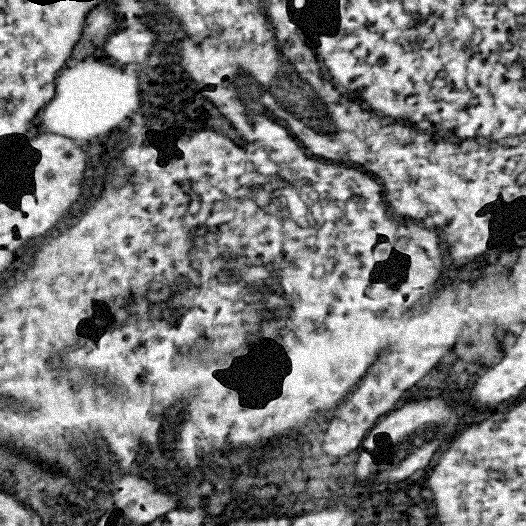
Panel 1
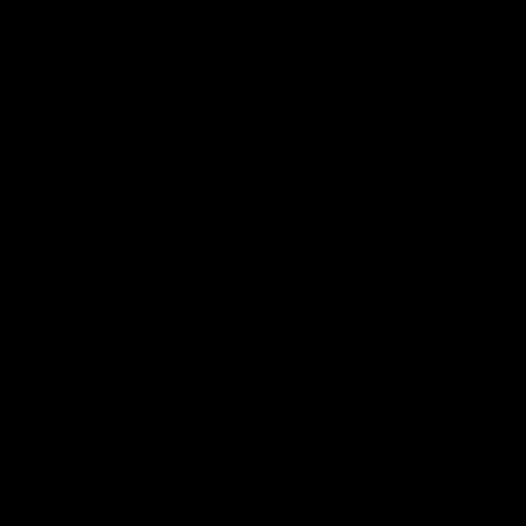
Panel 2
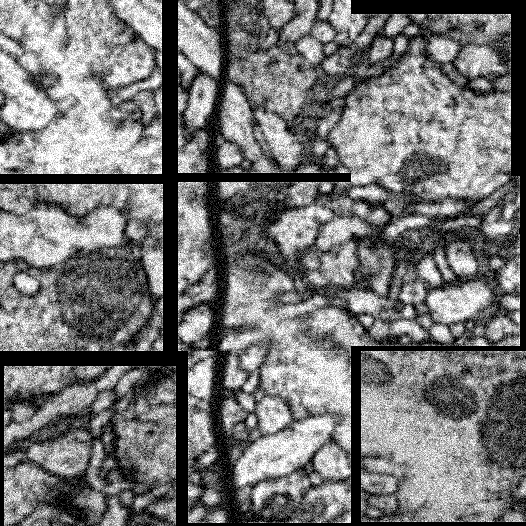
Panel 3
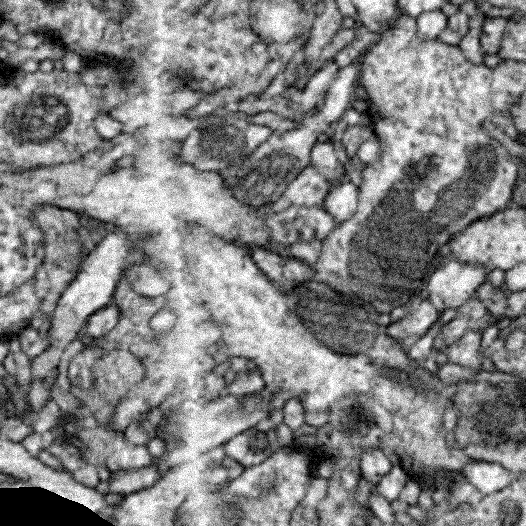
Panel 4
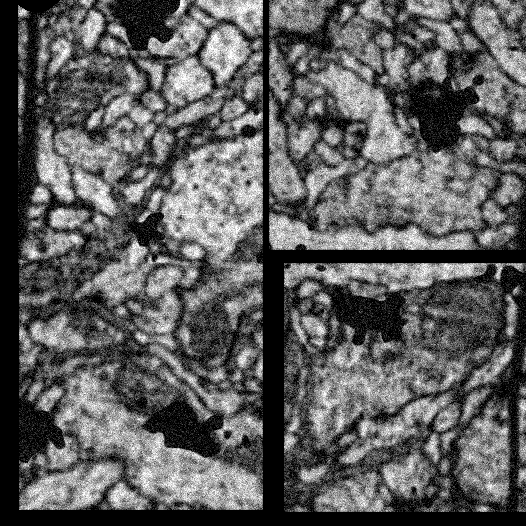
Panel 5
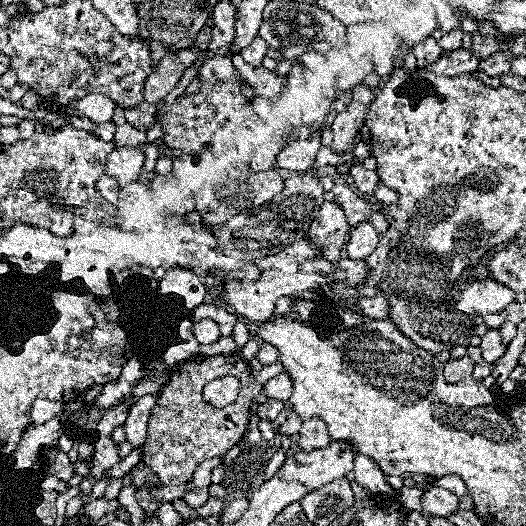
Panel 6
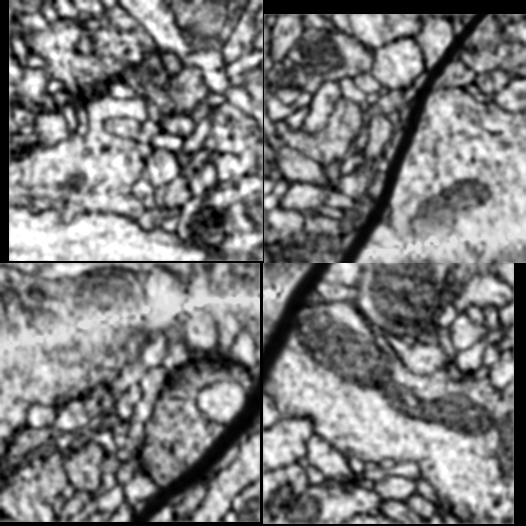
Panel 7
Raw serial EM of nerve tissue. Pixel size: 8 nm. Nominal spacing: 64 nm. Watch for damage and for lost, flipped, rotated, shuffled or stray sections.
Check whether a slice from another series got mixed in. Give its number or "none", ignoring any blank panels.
1

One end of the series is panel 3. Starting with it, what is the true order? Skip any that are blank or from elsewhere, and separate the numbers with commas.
3, 5, 7, 6, 4

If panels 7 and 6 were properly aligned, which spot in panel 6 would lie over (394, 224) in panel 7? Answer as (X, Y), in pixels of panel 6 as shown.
(407, 206)

